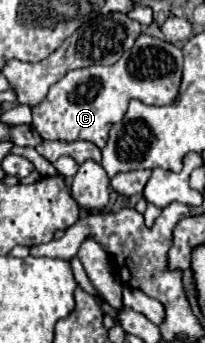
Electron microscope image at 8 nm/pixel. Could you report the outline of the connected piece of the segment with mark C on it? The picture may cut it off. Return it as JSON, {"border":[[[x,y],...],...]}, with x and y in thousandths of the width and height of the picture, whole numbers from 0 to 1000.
{"border":[[[683,102],[644,143],[624,143],[556,190],[449,190],[420,201],[332,207],[283,242],[263,242],[224,289],[156,312],[156,370],[205,405],[254,411],[439,411],[478,434],[507,434],[546,359],[576,359],[634,289],[673,289],[712,306],[820,306],[849,294],[888,224],[888,143],[732,108]]]}

